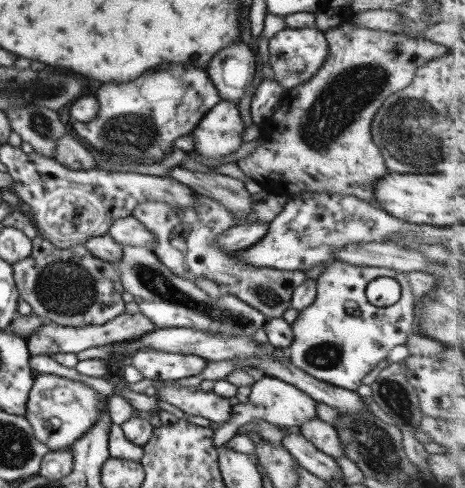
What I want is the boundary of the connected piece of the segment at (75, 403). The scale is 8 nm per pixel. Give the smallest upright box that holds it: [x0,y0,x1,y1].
[25,374,105,451]

